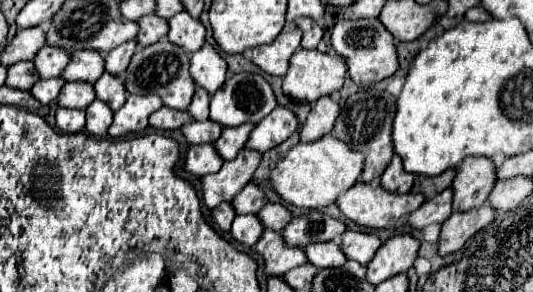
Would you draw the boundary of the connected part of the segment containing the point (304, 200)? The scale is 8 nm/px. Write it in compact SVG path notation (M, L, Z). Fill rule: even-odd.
M327 135L315 143L299 143L295 145L277 165L271 169L269 179L275 193L289 205L305 207L305 209L323 209L335 203L339 193L345 193L353 183L357 183L359 173L363 171L363 155L351 153L343 141L335 141L335 137Z

